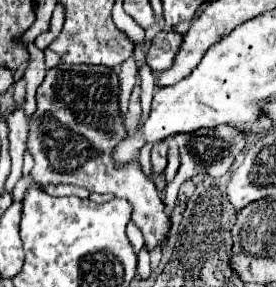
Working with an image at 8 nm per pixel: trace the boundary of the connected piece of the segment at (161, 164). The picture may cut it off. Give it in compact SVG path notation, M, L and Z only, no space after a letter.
M163 140L161 144L155 144L151 150L151 162L153 162L153 170L155 172L163 172L167 166L167 140Z

